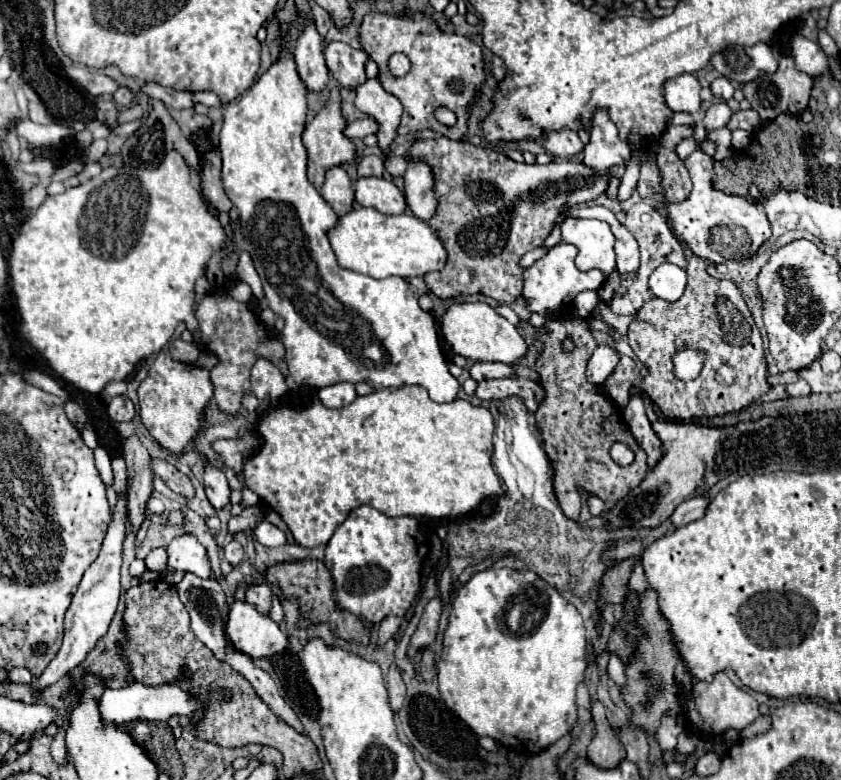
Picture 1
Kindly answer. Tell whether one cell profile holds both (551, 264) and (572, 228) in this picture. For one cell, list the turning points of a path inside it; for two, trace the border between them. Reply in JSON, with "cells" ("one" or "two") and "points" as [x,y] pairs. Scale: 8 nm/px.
{"cells":"two","points":[[560,243],[573,244],[573,246],[577,247],[577,257],[575,258],[574,263],[579,270],[589,271],[597,269],[600,270],[606,277]]}

